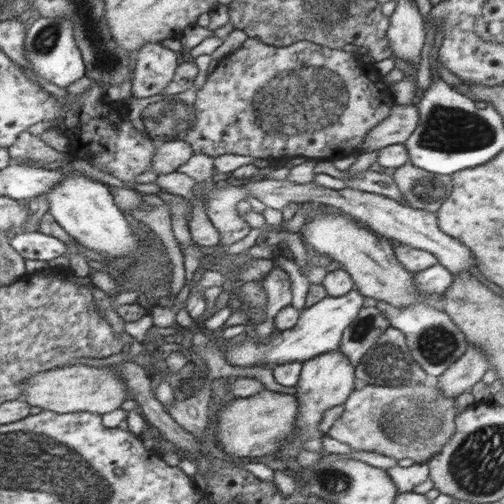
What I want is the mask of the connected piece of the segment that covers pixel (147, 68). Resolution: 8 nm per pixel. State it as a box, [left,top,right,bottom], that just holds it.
[132,43,176,99]

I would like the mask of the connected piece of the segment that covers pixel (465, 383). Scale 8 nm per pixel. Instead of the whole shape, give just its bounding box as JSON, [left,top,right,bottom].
[436,344,490,400]

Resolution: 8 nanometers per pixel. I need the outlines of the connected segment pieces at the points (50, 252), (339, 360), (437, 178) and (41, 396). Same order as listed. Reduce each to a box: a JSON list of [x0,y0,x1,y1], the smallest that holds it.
[[10,231,68,261],[280,349,355,458],[392,164,452,212],[23,365,126,415]]

